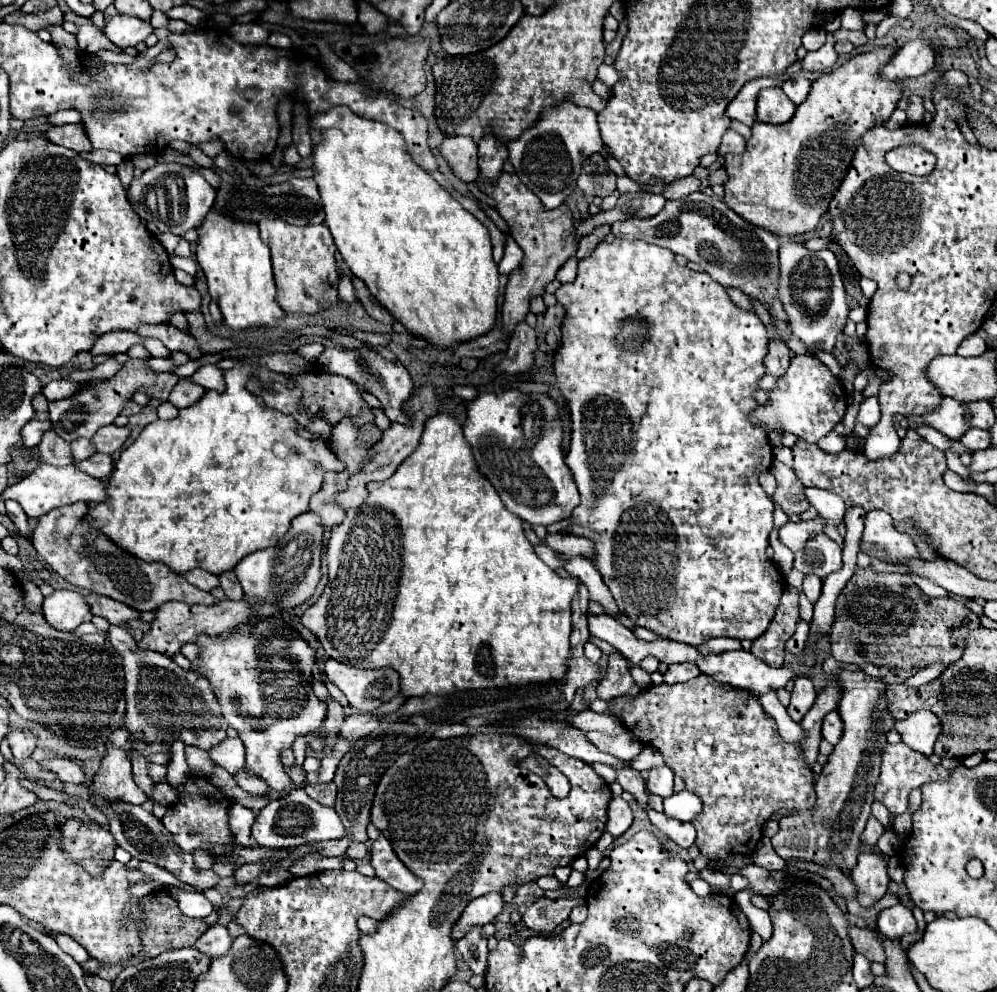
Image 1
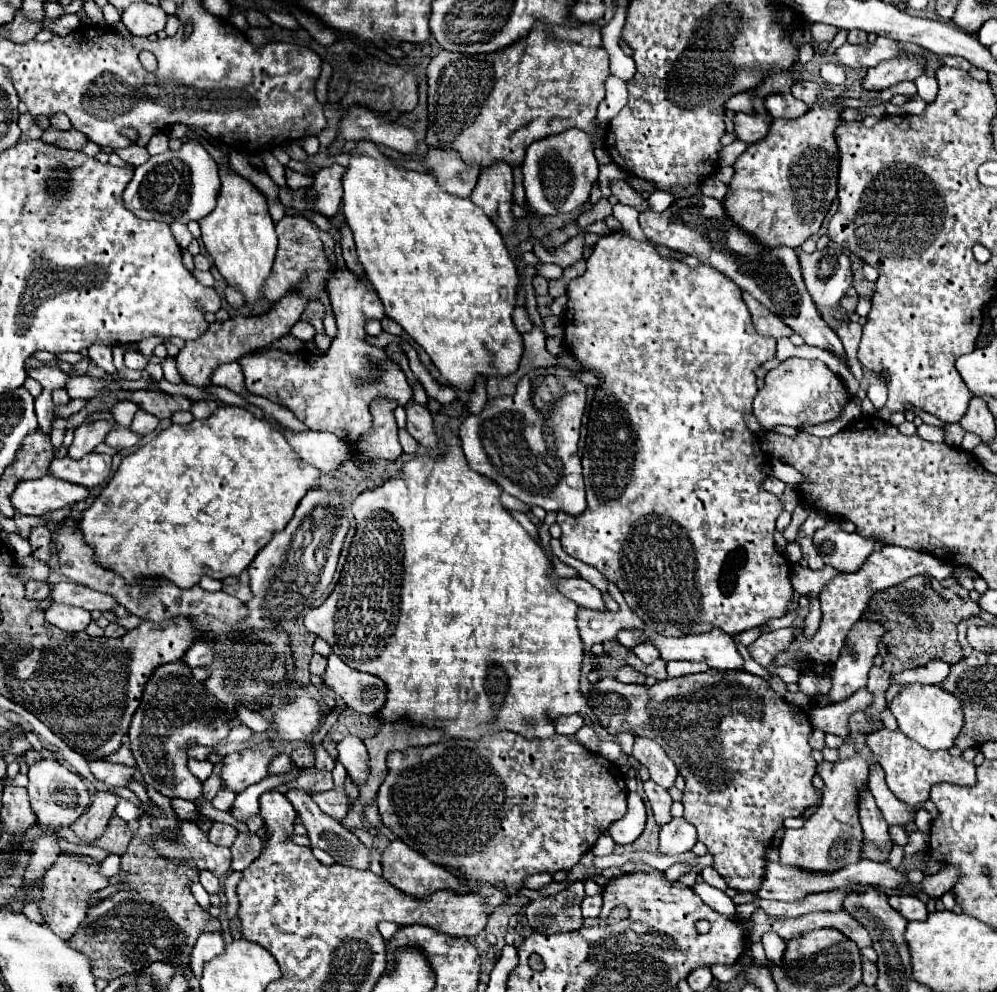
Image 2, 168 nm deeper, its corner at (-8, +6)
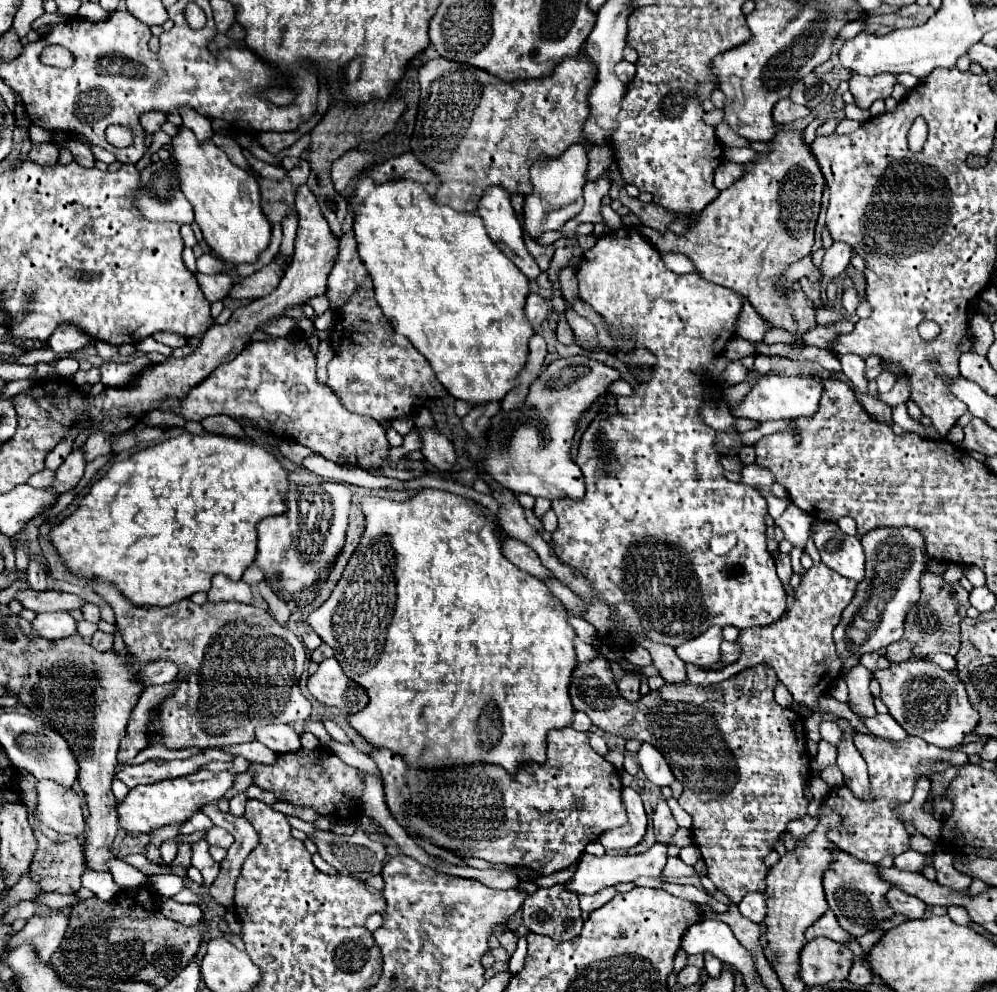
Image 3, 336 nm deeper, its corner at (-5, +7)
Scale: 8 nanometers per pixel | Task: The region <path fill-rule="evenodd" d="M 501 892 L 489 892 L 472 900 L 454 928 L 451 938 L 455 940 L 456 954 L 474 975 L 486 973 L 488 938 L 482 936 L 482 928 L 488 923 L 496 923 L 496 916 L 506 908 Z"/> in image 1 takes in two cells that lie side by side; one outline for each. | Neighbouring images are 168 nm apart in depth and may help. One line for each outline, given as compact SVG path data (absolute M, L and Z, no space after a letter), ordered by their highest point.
M489 892L472 900L452 928L451 938L456 941L465 936L465 932L473 925L485 926L490 922L496 923L496 916L502 912L502 907L506 906L501 892Z
M473 925L465 936L455 941L456 954L474 975L485 975L488 965L488 938L482 936L482 928L484 926Z

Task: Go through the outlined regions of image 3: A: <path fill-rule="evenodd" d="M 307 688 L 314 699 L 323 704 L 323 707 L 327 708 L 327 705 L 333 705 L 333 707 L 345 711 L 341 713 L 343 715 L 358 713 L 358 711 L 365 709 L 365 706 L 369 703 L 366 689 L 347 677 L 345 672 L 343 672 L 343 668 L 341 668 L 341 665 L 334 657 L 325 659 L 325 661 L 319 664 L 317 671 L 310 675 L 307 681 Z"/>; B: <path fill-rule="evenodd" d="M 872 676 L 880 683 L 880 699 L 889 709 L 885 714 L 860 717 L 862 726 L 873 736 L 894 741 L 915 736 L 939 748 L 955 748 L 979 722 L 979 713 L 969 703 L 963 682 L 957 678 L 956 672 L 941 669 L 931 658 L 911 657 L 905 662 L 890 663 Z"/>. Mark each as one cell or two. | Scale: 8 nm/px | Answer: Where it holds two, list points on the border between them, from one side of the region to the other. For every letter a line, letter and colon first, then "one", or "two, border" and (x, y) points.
A: one
B: two, border (888, 712), (898, 724), (908, 735)

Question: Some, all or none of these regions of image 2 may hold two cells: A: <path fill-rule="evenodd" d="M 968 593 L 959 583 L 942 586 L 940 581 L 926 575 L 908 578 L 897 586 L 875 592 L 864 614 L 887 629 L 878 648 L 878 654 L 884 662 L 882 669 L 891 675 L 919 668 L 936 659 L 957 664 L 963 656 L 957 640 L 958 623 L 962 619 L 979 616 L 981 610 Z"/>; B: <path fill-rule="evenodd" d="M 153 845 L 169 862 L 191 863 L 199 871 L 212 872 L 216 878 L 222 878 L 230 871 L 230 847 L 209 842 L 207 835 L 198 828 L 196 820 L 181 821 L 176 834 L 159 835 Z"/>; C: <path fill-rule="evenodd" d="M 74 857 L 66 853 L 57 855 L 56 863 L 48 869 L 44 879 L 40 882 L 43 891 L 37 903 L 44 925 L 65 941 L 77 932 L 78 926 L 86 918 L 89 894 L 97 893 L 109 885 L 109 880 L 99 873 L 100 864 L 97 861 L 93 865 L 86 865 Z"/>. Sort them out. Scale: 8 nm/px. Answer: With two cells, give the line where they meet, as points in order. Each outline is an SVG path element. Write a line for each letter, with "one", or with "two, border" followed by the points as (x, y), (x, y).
A: one
B: one
C: one

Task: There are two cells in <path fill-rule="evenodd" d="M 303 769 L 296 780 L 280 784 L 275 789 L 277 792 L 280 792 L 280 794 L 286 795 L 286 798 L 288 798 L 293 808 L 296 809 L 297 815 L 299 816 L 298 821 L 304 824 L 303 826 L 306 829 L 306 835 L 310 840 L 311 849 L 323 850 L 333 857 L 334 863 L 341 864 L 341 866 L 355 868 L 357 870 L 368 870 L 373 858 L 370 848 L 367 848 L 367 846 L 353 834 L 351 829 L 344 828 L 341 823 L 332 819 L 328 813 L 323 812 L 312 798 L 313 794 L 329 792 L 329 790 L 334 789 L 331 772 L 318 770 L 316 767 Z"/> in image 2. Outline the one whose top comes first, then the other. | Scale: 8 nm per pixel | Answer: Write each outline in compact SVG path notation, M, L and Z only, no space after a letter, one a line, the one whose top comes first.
M316 767L303 768L302 772L296 780L280 784L276 787L276 791L282 795L286 795L291 790L303 790L310 797L313 794L329 792L334 789L333 776L331 772L316 769Z
M291 790L286 794L286 798L290 801L293 808L296 809L299 816L298 821L304 824L306 835L310 840L311 849L319 849L330 854L333 857L334 863L341 864L349 868L357 870L368 870L372 862L372 854L370 848L362 843L357 836L353 834L351 829L344 828L341 823L332 819L328 813L323 812L314 799L303 792L303 790Z

